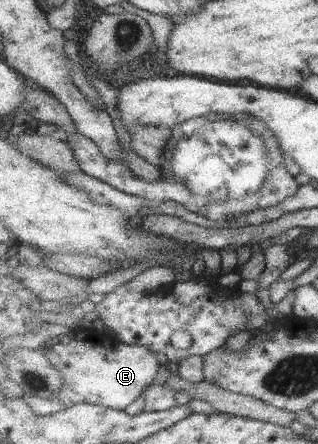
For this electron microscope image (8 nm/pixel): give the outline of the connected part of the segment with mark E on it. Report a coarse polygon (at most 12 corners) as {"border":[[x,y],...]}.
{"border":[[99,328],[40,350],[65,374],[56,398],[23,395],[40,416],[84,403],[124,411],[164,362]]}

